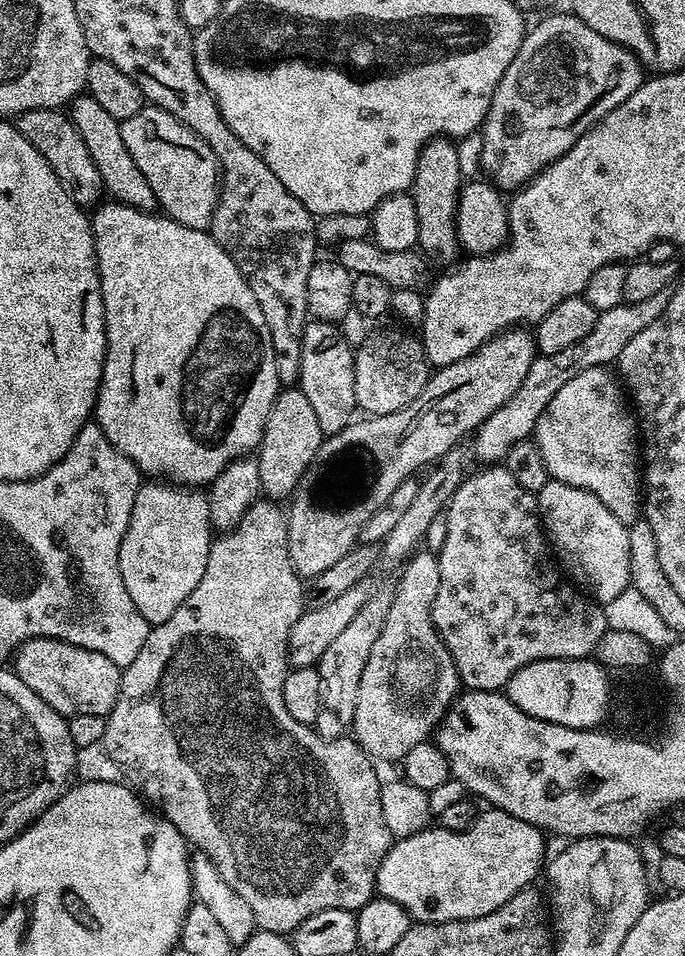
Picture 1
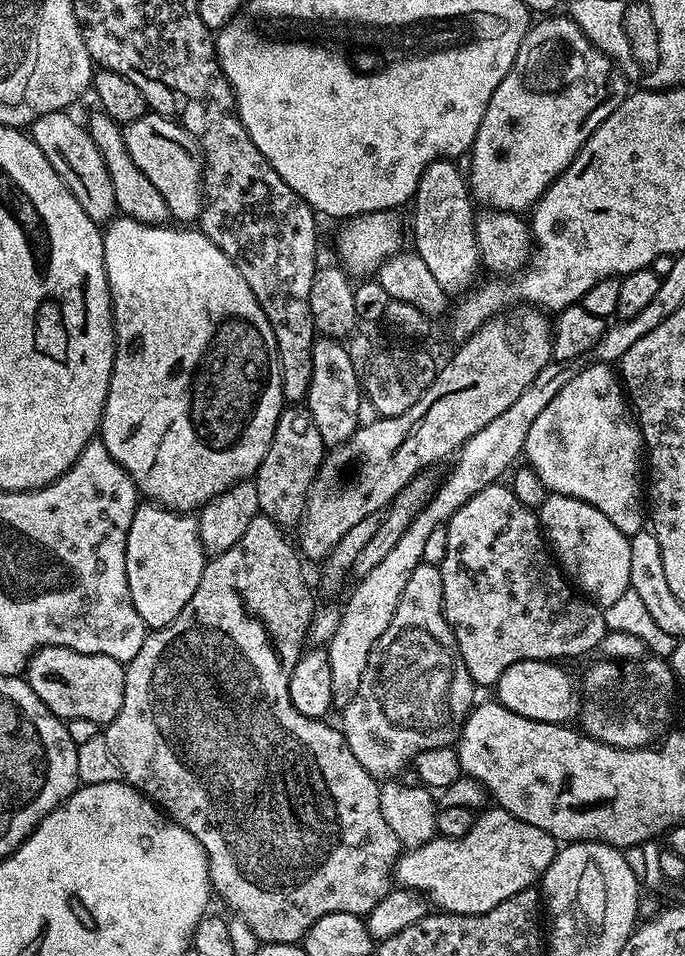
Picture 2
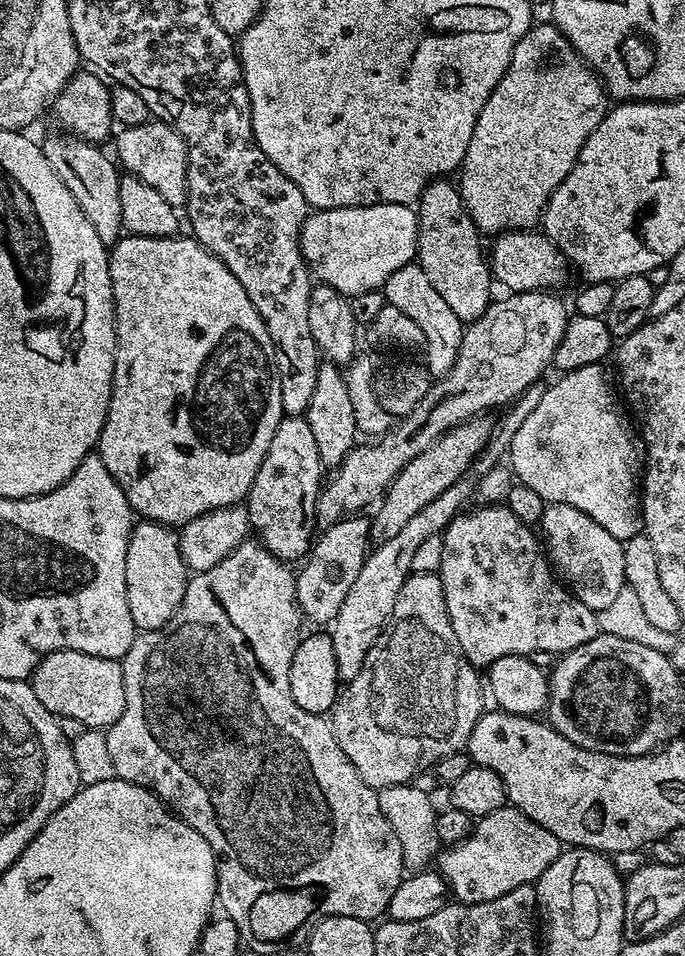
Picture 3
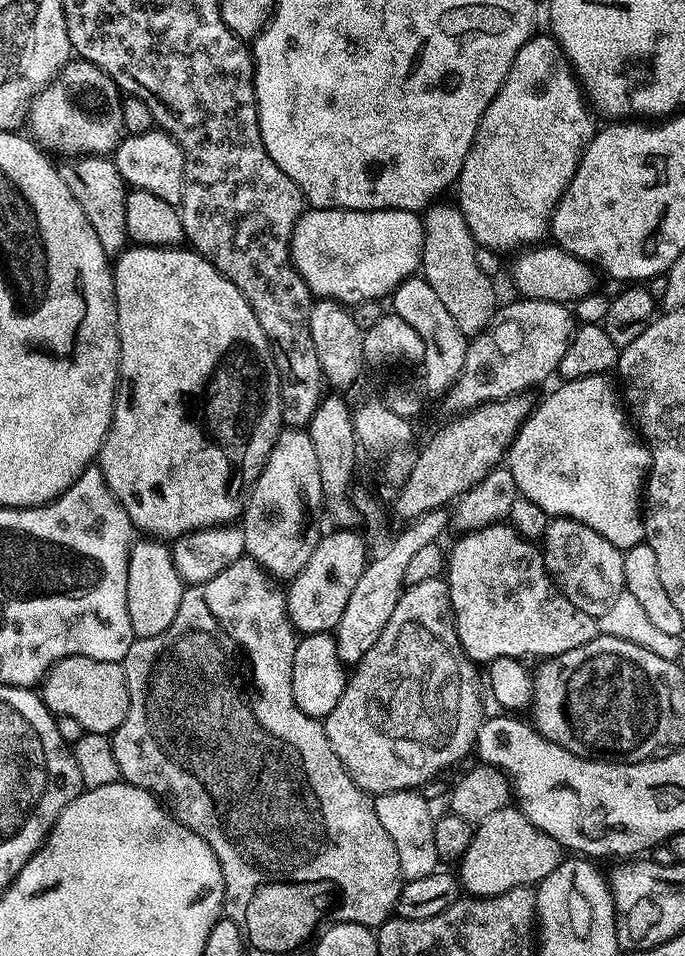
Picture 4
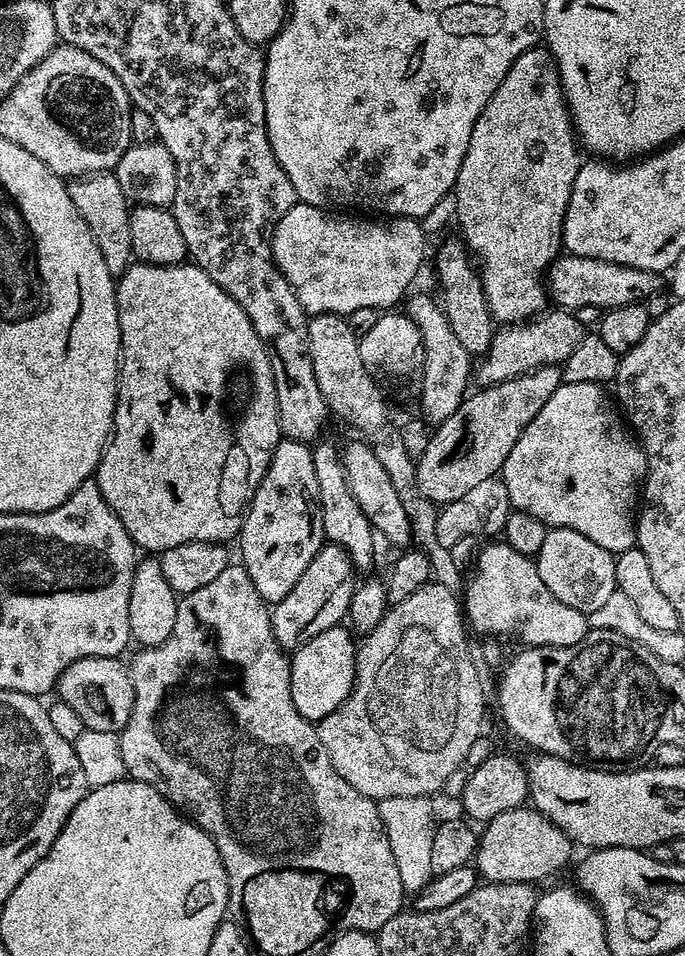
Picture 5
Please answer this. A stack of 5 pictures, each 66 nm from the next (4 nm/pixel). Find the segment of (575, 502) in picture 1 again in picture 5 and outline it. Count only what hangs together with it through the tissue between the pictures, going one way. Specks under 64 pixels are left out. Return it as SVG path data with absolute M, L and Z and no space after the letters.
M549 528L546 542L542 542L542 550L534 559L542 582L546 582L546 590L550 590L558 602L566 602L566 606L574 606L579 612L587 614L598 610L610 594L618 591L614 574L616 556L602 550L598 542L590 542L586 534L578 534L578 530Z

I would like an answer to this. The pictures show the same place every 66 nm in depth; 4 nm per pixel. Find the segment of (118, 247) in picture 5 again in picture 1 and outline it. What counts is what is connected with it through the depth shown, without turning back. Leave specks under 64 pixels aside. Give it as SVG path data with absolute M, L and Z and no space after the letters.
M35 108L15 117L14 123L22 138L26 138L26 142L30 142L30 146L34 146L42 158L46 158L58 182L62 182L62 190L70 194L73 202L81 206L95 205L101 199L99 196L102 196L104 187L98 166L94 166L94 158L90 158L90 150L86 150L86 142L82 142L82 134L78 134L73 126L71 115L64 113L63 116L62 113L60 108Z

